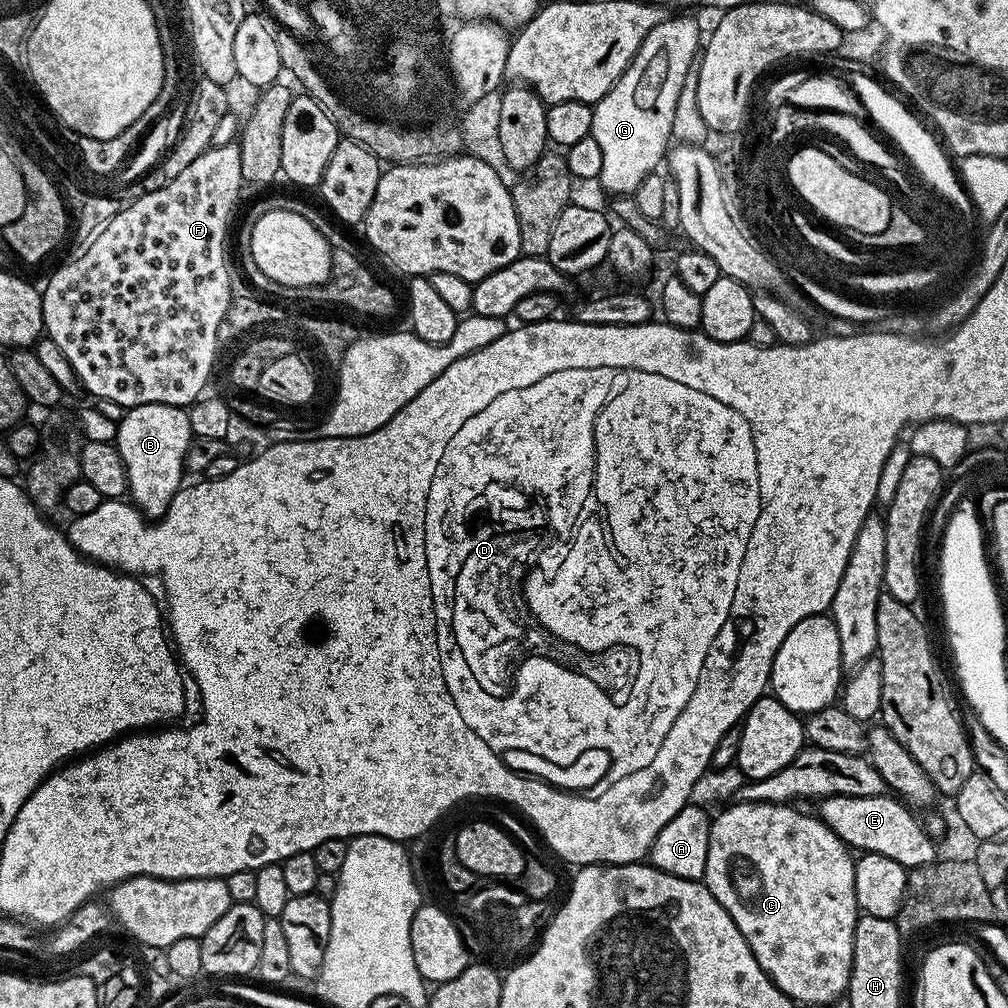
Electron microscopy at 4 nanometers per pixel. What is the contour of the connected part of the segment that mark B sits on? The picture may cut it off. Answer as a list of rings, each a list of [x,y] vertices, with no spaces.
[[[147,402],[137,404],[140,404],[137,408],[132,408],[124,417],[119,417],[114,443],[126,466],[127,495],[131,503],[149,521],[155,522],[166,515],[170,502],[185,483],[184,459],[194,435],[189,413],[181,405]]]

